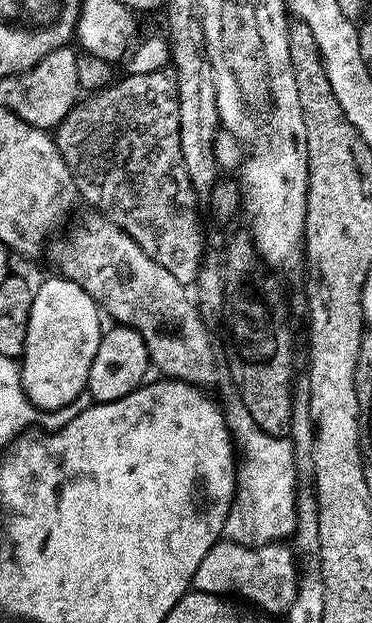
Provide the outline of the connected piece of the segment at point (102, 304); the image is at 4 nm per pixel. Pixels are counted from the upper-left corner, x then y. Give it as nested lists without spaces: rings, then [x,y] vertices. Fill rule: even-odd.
[[[86,210],[86,213],[75,222],[74,229],[67,236],[61,236],[59,235],[48,248],[50,260],[58,271],[55,273],[82,287],[99,309],[107,317],[110,315],[114,319],[111,321],[115,325],[135,328],[140,338],[144,338],[144,346],[148,346],[151,365],[155,369],[159,368],[162,371],[159,373],[163,377],[183,380],[185,384],[195,386],[207,386],[206,384],[217,382],[218,360],[214,357],[214,344],[210,341],[211,333],[202,321],[198,306],[192,299],[187,285],[176,282],[175,276],[168,274],[168,270],[160,266],[160,262],[148,258],[148,254],[140,250],[140,246],[127,232],[117,228],[107,216],[97,210]]]

